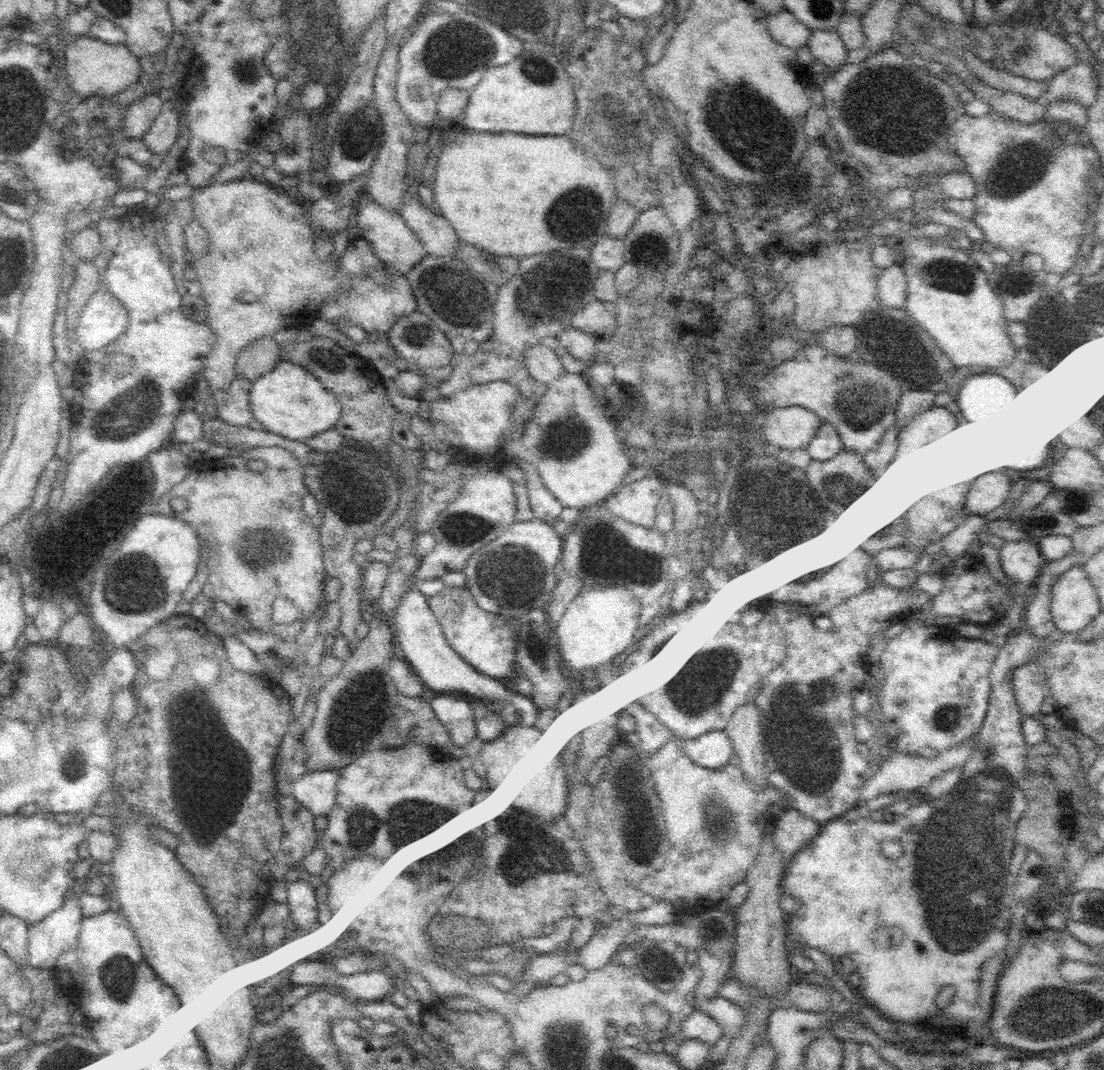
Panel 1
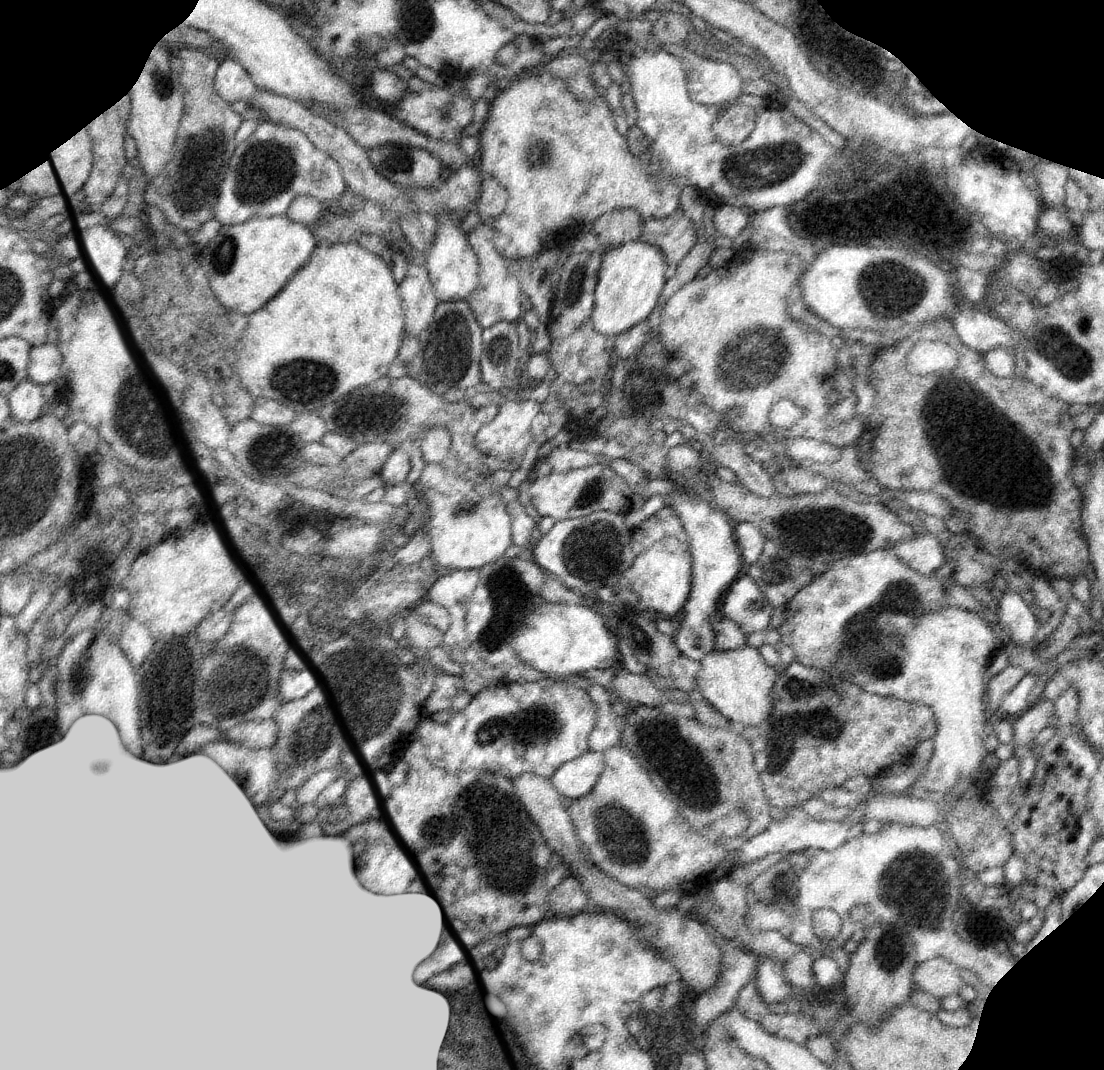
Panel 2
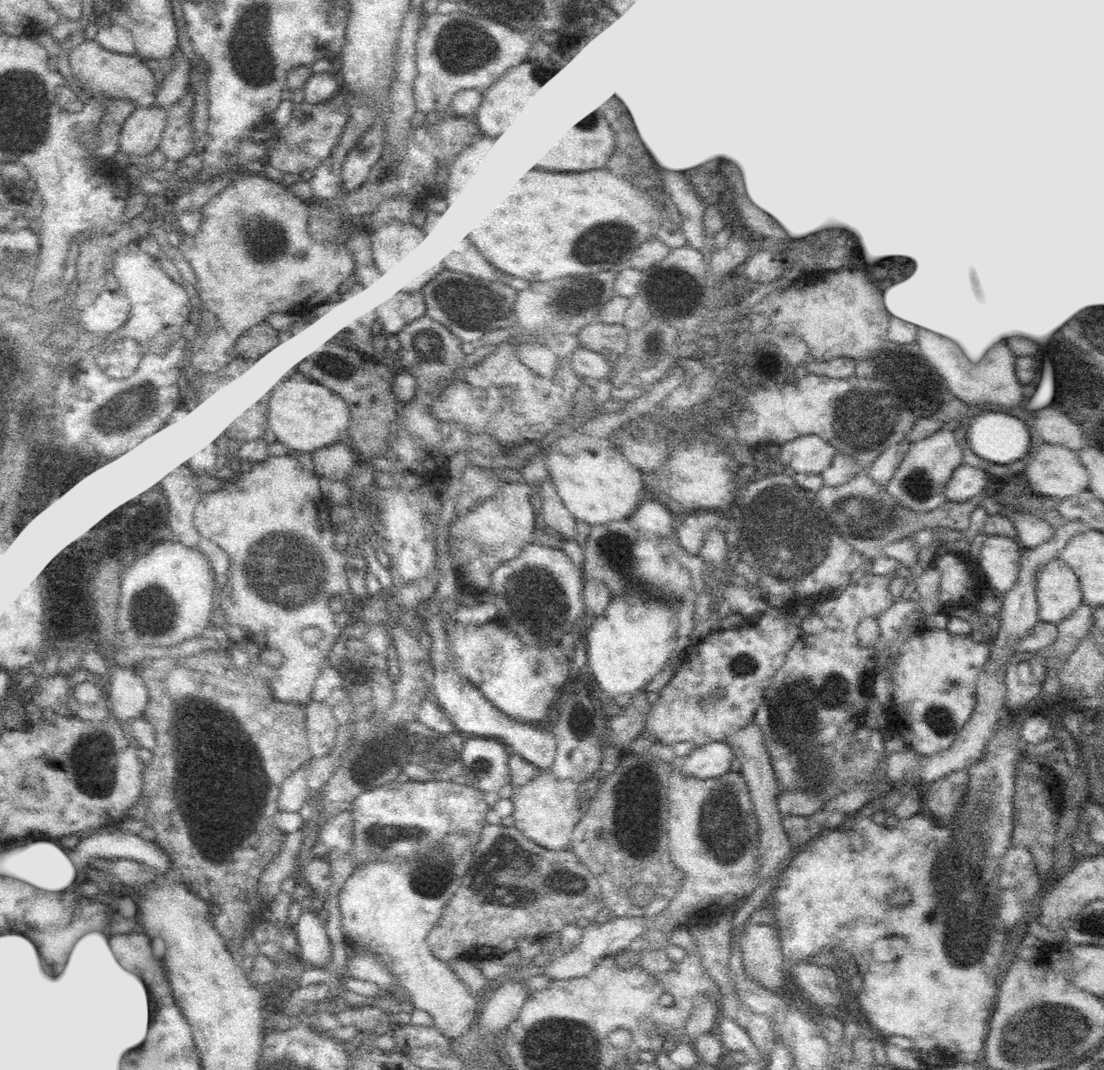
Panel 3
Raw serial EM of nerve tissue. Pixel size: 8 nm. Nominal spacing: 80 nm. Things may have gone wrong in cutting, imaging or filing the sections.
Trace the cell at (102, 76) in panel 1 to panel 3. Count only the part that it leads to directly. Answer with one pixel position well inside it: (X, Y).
(125, 77)

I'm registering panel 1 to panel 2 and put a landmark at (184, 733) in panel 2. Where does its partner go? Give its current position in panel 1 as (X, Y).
(922, 389)

